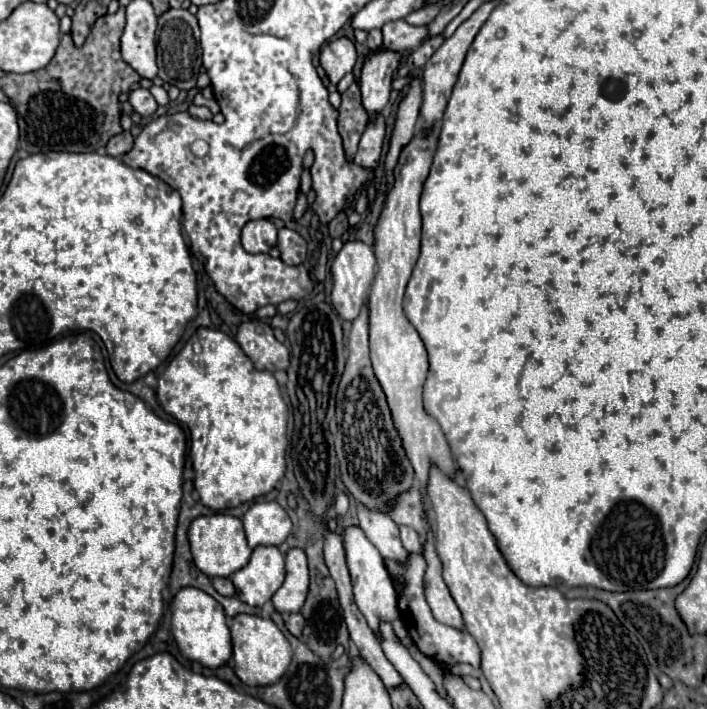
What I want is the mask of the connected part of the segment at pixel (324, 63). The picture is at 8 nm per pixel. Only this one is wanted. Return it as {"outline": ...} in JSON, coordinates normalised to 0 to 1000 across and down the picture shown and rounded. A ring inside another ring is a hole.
{"outline":[[[478,54],[478,56],[464,59],[455,68],[453,93],[467,107],[467,116],[478,118],[487,104],[498,102],[501,90],[504,90],[504,82],[506,82],[506,76],[504,76],[501,59],[492,56],[492,54]]]}

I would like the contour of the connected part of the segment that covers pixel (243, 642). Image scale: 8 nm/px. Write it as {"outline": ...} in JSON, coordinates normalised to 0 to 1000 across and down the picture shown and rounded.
{"outline":[[[337,866],[325,877],[328,911],[331,911],[331,948],[348,968],[379,968],[396,959],[396,951],[410,937],[413,917],[396,886],[382,872]]]}

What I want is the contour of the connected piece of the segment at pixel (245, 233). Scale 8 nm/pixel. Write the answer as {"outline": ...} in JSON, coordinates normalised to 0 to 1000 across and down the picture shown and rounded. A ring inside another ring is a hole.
{"outline":[[[354,310],[342,322],[342,347],[354,358],[379,355],[390,344],[390,319],[382,310]]]}

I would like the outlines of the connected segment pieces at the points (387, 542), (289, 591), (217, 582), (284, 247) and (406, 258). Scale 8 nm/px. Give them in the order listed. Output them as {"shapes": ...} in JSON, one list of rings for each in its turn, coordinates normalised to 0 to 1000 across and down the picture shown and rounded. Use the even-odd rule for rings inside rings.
{"shapes":[[[[504,711],[509,745],[515,748],[518,759],[535,773],[540,787],[554,787],[554,790],[574,790],[577,779],[566,767],[566,748],[563,739],[554,736],[540,722],[526,722],[515,711]]],[[[410,773],[405,781],[405,818],[385,841],[393,863],[424,863],[436,838],[436,795],[427,773]]],[[[303,815],[300,824],[303,824],[303,832],[314,841],[331,841],[331,835],[334,835],[325,815]]],[[[400,320],[393,327],[393,353],[396,353],[396,364],[405,372],[427,372],[436,361],[436,350],[433,350],[433,339],[416,327]]],[[[611,183],[597,186],[580,200],[580,220],[560,237],[560,257],[552,268],[537,310],[529,322],[532,344],[529,358],[535,367],[532,392],[526,401],[526,412],[521,420],[523,432],[523,508],[529,528],[546,556],[552,584],[557,592],[557,604],[569,618],[569,629],[574,646],[586,660],[588,680],[603,688],[605,669],[611,657],[620,657],[631,671],[642,674],[645,657],[620,595],[600,581],[597,575],[597,544],[605,528],[605,496],[600,491],[597,477],[588,463],[580,457],[569,437],[569,420],[574,401],[583,389],[586,372],[594,361],[594,327],[597,327],[597,305],[594,305],[594,276],[600,268],[600,257],[608,243],[611,220],[617,214],[620,195]]]]}

